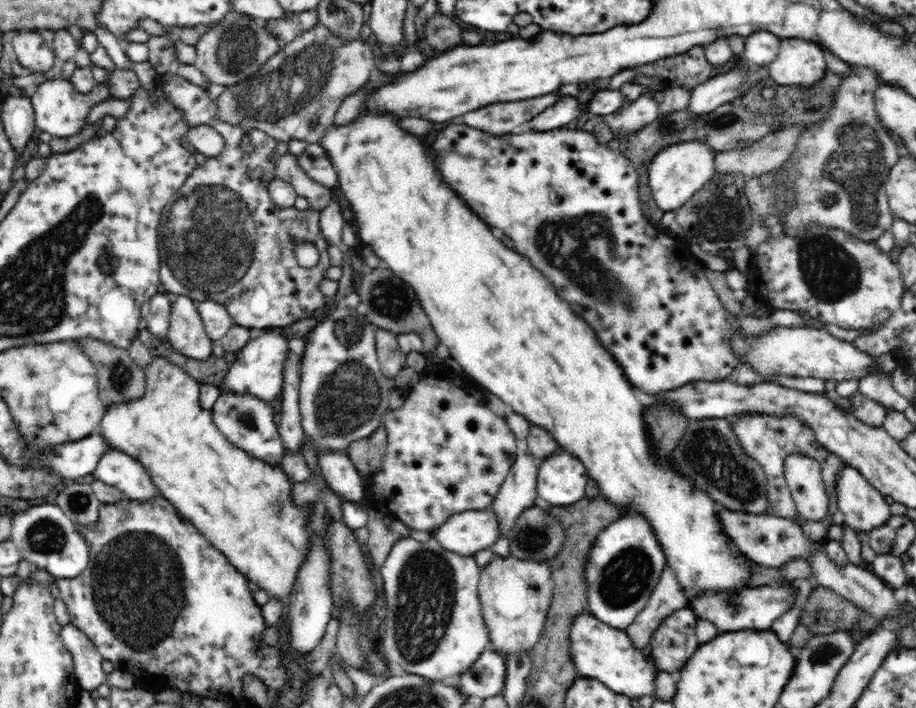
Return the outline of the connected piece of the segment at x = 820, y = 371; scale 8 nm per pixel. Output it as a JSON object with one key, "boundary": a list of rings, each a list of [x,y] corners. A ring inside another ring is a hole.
{"boundary":[[[775,327],[758,337],[746,337],[742,331],[737,331],[730,341],[732,351],[738,357],[738,364],[749,364],[756,373],[775,379],[776,375],[786,375],[798,378],[819,378],[826,380],[862,380],[870,374],[883,374],[892,378],[891,372],[883,372],[876,367],[878,357],[870,356],[860,351],[856,345],[840,340],[825,330],[816,328]]]}

